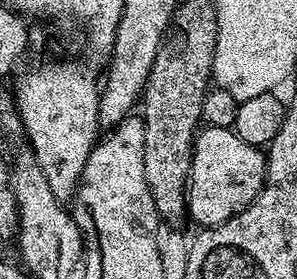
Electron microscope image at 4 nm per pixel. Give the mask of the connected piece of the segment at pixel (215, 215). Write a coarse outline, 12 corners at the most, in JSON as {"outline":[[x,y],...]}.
{"outline":[[226,127],[192,144],[187,217],[217,226],[260,194],[266,154]]}

